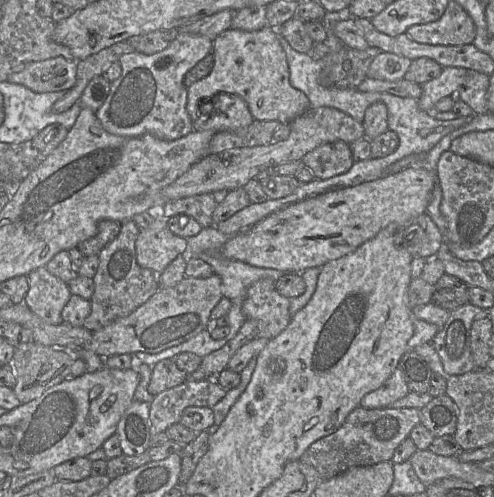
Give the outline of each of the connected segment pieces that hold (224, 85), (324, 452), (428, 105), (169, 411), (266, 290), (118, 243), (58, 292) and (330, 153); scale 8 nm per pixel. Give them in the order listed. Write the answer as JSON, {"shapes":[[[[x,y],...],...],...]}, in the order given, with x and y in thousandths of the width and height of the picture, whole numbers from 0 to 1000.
{"shapes":[[[[543,50],[518,62],[490,62],[466,56],[455,60],[431,80],[433,133],[425,149],[407,161],[393,165],[381,175],[379,225],[393,245],[401,241],[405,225],[425,229],[425,221],[413,217],[401,219],[413,201],[425,201],[443,187],[468,187],[486,193],[500,209],[514,241],[526,243],[565,243],[573,249],[585,249],[597,237],[609,233],[630,217],[621,193],[609,183],[597,179],[587,167],[585,133],[579,109],[565,82],[561,58]]],[[[725,817],[678,869],[636,887],[605,926],[638,942],[654,964],[672,962],[715,940],[791,928],[800,903],[830,879],[832,865],[850,849],[850,823],[844,821],[743,823]]],[[[903,135],[889,155],[854,171],[854,189],[846,199],[852,221],[872,227],[887,203],[907,193],[923,193],[939,169],[945,139]]],[[[381,755],[368,773],[312,799],[302,831],[306,879],[364,849],[379,819],[431,821],[460,787],[437,763],[393,765]]],[[[532,559],[502,577],[490,612],[490,628],[498,644],[514,644],[518,648],[520,680],[547,684],[567,672],[589,644],[587,602],[561,586],[559,565],[547,559]]],[[[267,443],[245,449],[241,471],[198,511],[200,531],[192,555],[186,559],[190,588],[180,604],[184,628],[170,644],[166,660],[196,666],[237,642],[255,638],[324,581],[322,553],[279,533],[273,489],[281,465]]],[[[93,535],[63,545],[55,561],[59,581],[47,612],[93,650],[126,650],[123,628],[146,594],[136,569],[103,551]]],[[[694,284],[656,288],[611,320],[640,360],[664,360],[702,346],[719,326],[709,292]]]]}

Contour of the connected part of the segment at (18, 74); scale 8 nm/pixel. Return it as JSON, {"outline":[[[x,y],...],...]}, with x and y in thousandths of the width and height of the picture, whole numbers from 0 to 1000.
{"outline":[[[126,113],[59,125],[20,149],[14,163],[77,187],[140,181],[154,167],[154,127]]]}

